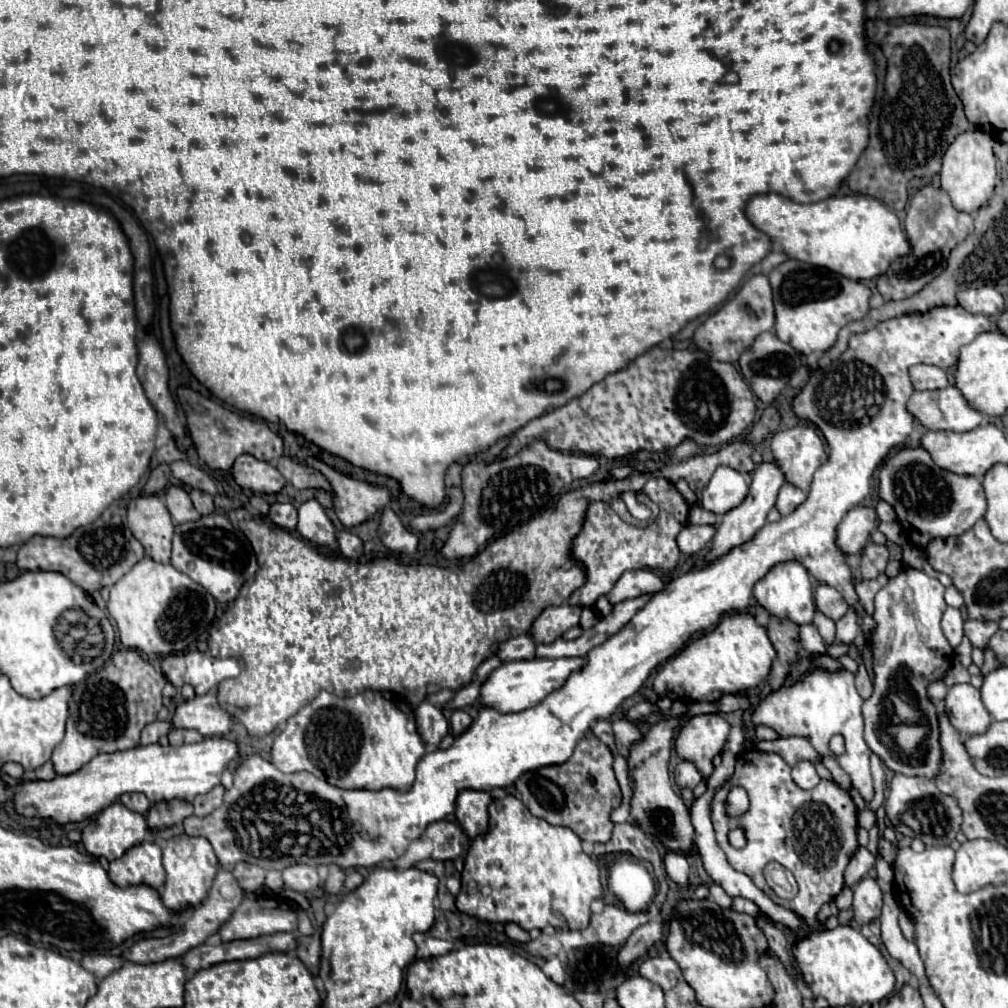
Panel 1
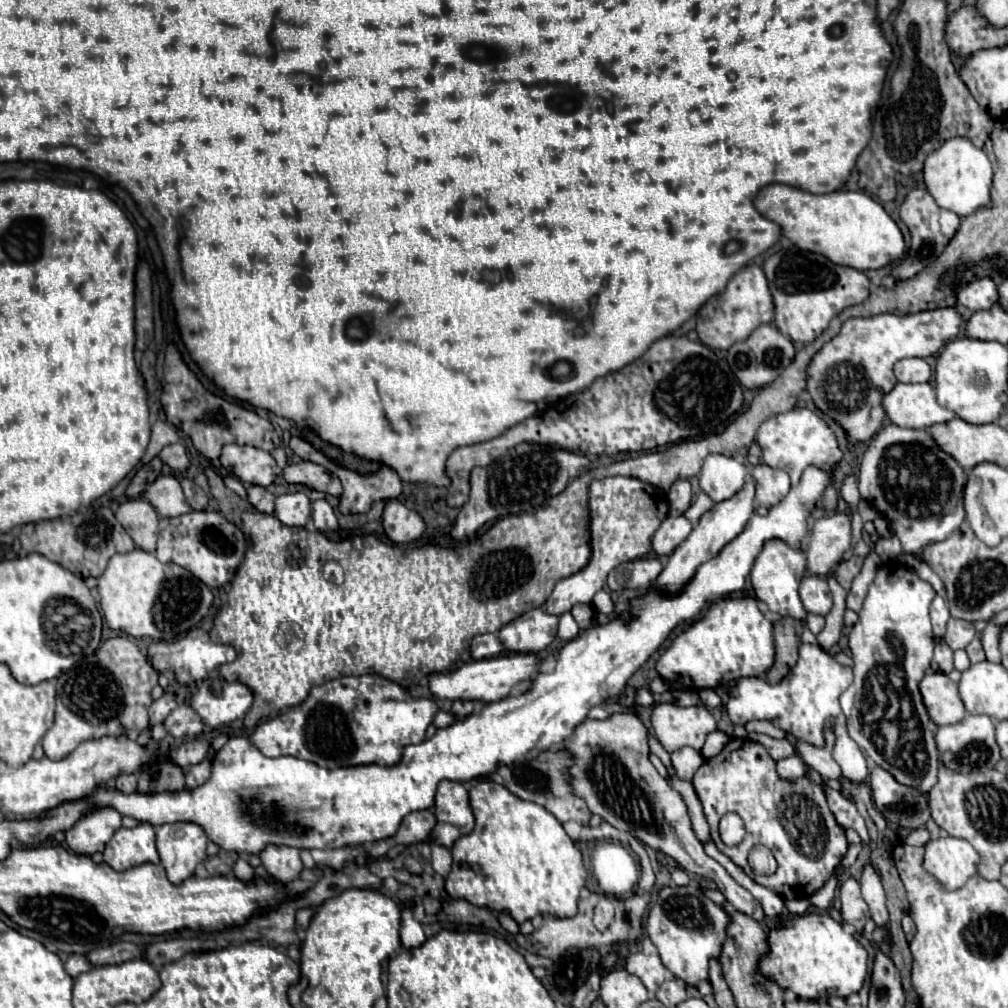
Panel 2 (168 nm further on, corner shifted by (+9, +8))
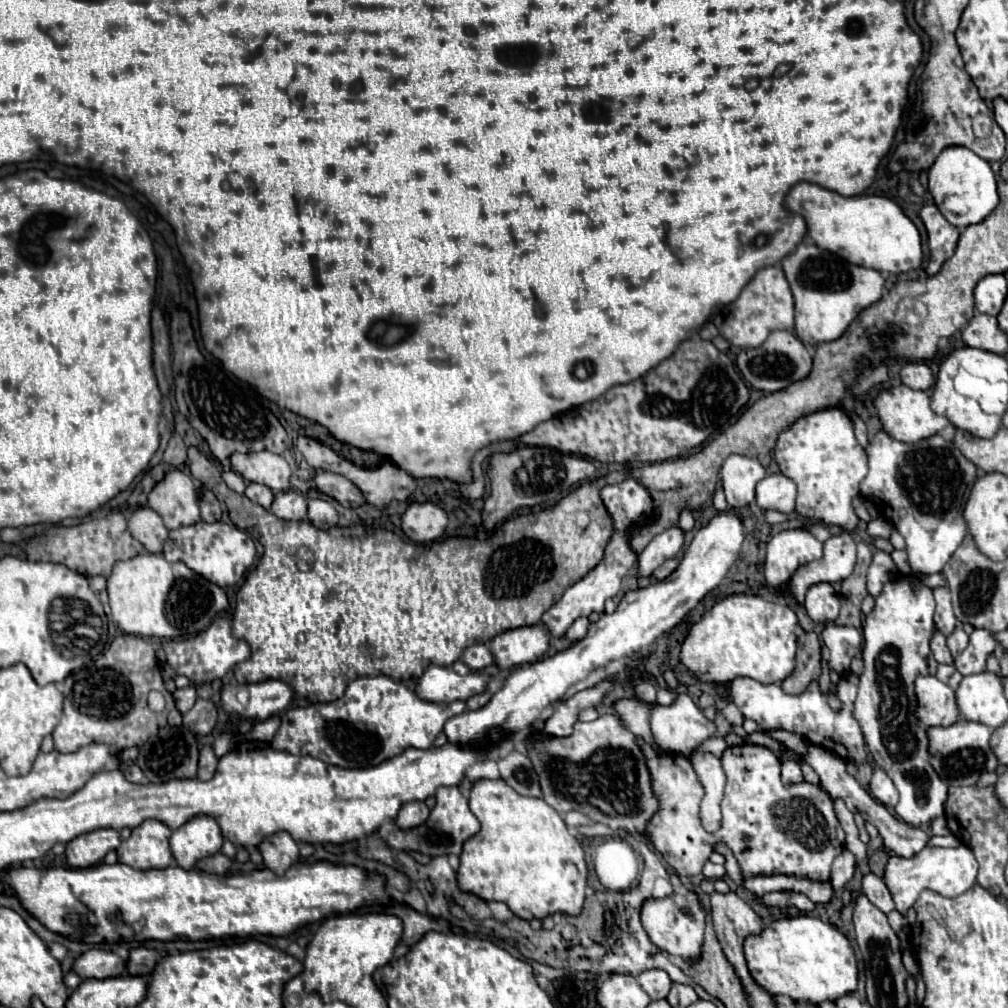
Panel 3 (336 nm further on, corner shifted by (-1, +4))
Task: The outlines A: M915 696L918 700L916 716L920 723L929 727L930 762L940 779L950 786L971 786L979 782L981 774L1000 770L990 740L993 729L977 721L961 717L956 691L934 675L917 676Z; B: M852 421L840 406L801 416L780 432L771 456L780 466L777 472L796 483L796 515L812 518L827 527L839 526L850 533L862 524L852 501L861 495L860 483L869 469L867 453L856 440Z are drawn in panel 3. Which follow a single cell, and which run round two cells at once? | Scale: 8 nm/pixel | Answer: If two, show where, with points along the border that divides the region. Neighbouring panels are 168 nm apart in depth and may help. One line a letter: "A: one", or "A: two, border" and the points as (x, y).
A: two, border (961, 718), (947, 726), (929, 727)
B: one

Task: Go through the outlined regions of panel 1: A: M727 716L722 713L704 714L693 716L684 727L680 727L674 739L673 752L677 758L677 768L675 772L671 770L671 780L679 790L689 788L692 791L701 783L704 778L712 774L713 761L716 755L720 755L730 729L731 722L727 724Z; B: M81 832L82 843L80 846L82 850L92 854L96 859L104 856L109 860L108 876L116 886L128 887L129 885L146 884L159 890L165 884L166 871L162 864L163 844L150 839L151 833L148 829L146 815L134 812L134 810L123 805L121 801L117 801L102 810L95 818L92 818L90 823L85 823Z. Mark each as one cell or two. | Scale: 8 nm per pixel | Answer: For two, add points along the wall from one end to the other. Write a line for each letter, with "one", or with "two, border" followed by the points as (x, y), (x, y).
A: two, border (679, 761), (690, 761), (703, 778)
B: two, border (149, 839), (133, 845), (120, 857), (109, 861)

